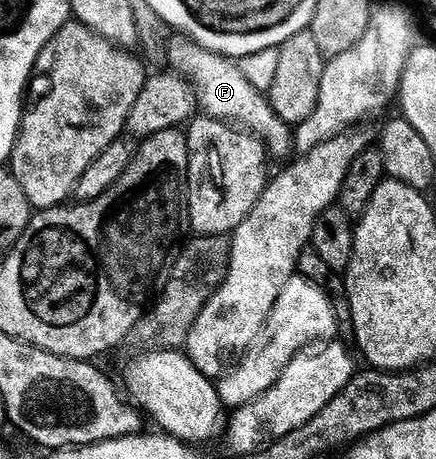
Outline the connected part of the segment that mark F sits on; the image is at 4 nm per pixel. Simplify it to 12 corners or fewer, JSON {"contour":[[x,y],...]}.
{"contour":[[187,37],[170,70],[195,84],[204,114],[245,128],[272,156],[292,128],[242,66]]}

